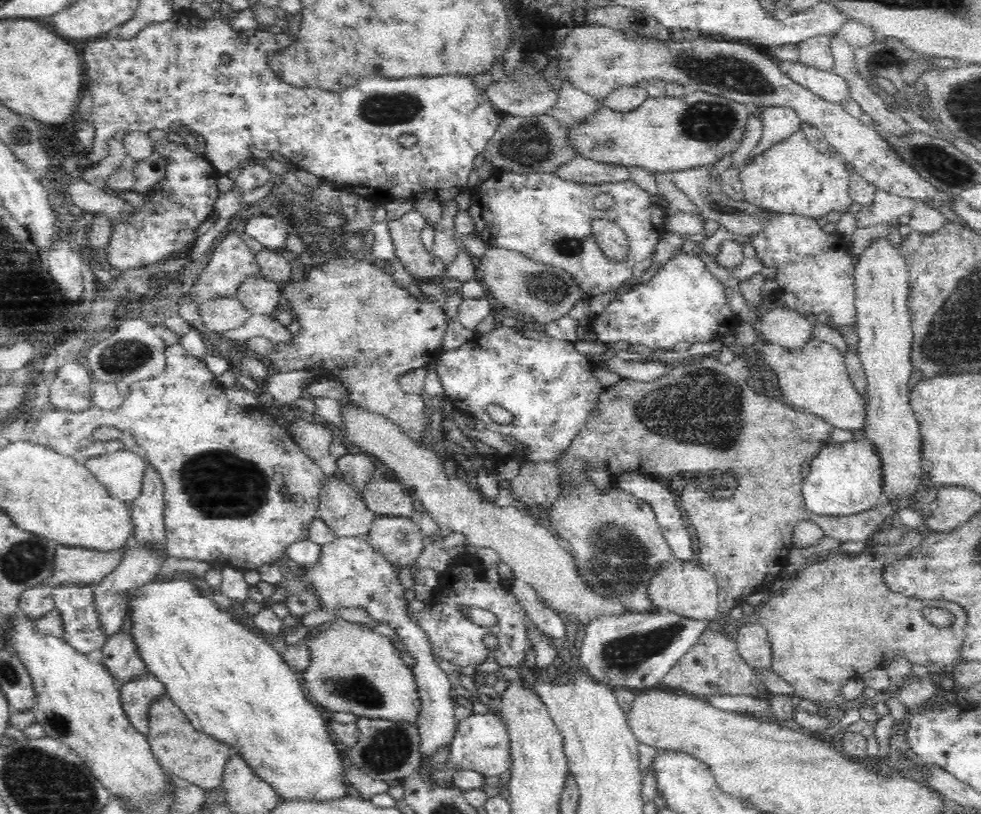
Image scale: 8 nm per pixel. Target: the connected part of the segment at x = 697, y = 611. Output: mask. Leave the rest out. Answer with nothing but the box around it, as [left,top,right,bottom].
[649,558,719,622]

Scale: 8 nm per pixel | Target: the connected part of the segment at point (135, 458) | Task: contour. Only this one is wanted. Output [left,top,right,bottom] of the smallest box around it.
[85,451,148,504]

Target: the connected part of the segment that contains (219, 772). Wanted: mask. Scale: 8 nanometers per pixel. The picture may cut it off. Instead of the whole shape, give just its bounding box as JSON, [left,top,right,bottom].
[147,695,236,790]

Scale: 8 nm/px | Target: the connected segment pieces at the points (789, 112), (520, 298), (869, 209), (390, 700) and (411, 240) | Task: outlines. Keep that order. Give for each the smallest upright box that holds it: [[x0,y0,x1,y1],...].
[[748,106,801,162],[477,247,584,327],[855,189,917,228],[303,618,419,722],[389,209,443,279]]

